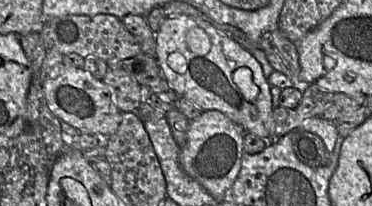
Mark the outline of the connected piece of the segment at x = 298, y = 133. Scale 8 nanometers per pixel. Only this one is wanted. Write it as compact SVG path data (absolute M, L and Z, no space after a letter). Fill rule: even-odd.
M299 129L291 132L293 150L301 162L312 168L327 166L330 163L331 153L319 136Z

